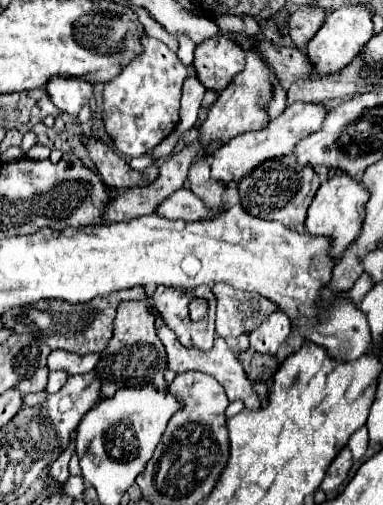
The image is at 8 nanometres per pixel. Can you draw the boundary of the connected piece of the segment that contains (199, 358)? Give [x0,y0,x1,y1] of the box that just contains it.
[153,309,261,411]

